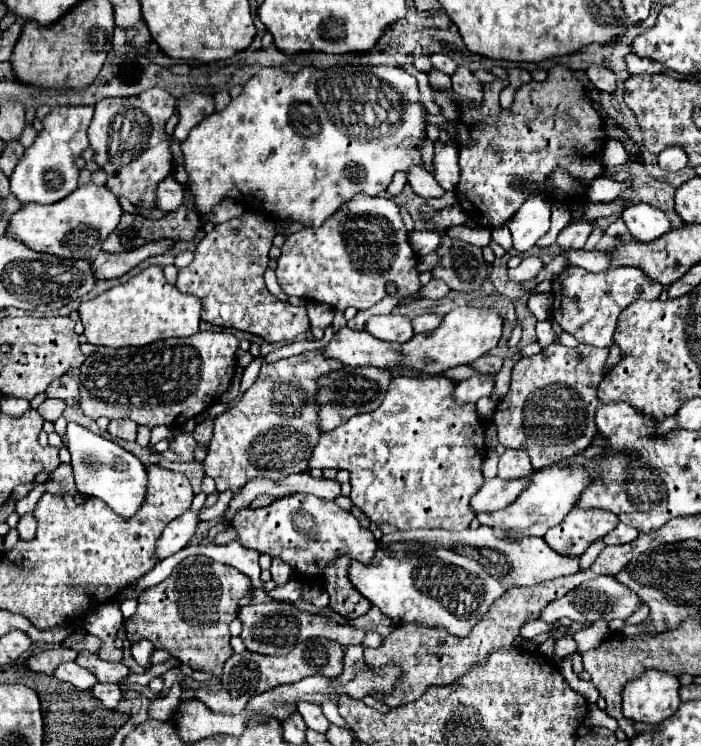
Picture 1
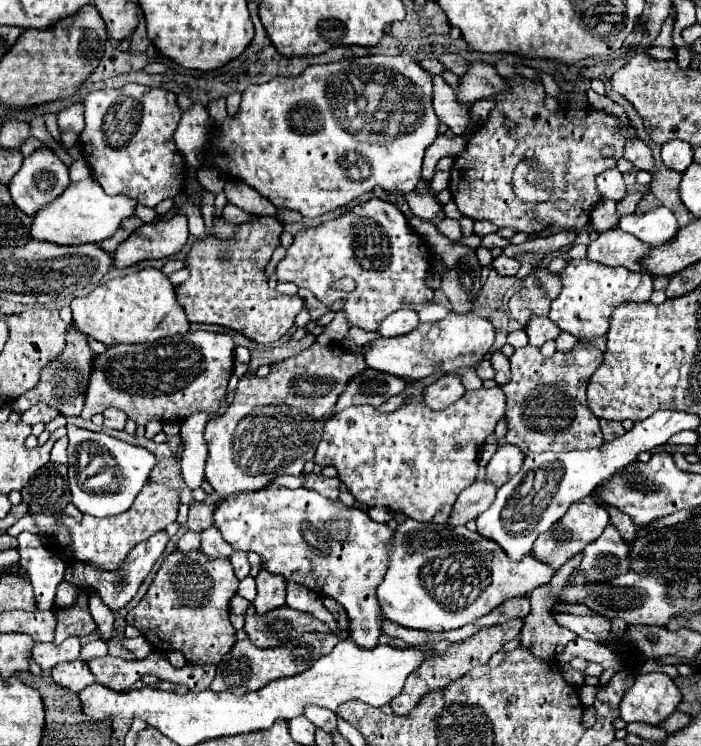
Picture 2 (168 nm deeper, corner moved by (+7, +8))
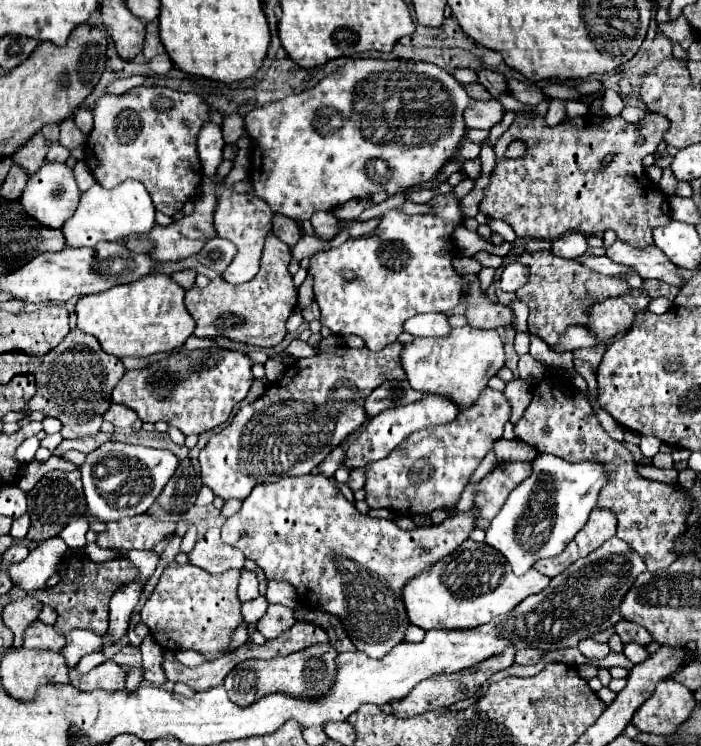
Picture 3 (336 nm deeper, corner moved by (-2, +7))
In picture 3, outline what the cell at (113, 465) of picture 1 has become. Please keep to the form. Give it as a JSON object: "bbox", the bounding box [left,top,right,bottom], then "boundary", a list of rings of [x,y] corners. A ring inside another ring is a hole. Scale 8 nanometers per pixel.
{"bbox":[80,442,178,522],"boundary":[[[104,442],[100,448],[86,454],[86,462],[80,466],[86,496],[84,518],[110,522],[146,512],[150,504],[160,496],[168,478],[172,478],[176,466],[178,458],[170,450],[124,442]]]}

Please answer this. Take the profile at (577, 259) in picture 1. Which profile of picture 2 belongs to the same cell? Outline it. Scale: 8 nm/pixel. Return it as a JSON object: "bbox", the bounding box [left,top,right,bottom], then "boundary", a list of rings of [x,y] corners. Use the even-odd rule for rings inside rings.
{"bbox":[589,227,651,271],"boundary":[[[615,227],[599,235],[589,245],[589,259],[609,267],[625,267],[629,271],[645,271],[641,261],[649,255],[651,247],[643,245],[635,235]]]}

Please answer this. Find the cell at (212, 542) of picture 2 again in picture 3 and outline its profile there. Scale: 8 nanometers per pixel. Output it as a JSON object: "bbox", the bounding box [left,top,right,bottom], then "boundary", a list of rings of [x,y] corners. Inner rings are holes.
{"bbox":[190,528,244,574],"boundary":[[[210,528],[194,546],[190,552],[190,562],[212,572],[220,574],[228,568],[244,568],[244,554],[236,550],[234,546],[228,546],[220,540],[220,530]]]}

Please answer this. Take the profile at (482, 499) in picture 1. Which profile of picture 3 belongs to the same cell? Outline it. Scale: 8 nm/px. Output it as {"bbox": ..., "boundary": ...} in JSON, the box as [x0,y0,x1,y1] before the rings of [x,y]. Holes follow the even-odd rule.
{"bbox":[222,474,478,658],"boundary":[[[308,474],[300,478],[282,478],[276,484],[256,486],[256,490],[244,498],[242,508],[222,526],[222,540],[242,550],[246,558],[254,560],[268,580],[290,582],[296,588],[298,602],[302,606],[340,616],[352,644],[370,658],[382,658],[402,642],[406,626],[410,624],[400,600],[404,580],[420,574],[424,566],[438,562],[456,550],[476,528],[476,516],[478,510],[470,508],[468,512],[456,512],[438,526],[402,530],[392,520],[360,514],[328,478]]]}

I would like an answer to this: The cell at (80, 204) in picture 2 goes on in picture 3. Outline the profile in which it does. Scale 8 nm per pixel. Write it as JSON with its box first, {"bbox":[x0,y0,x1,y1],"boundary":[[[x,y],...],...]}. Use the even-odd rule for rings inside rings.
{"bbox":[62,180,154,246],"boundary":[[[128,180],[112,190],[94,184],[80,196],[80,204],[72,218],[68,218],[62,226],[62,234],[66,238],[66,246],[94,246],[100,240],[120,240],[130,234],[148,234],[154,226],[154,204],[148,196],[148,190],[136,182]]]}

